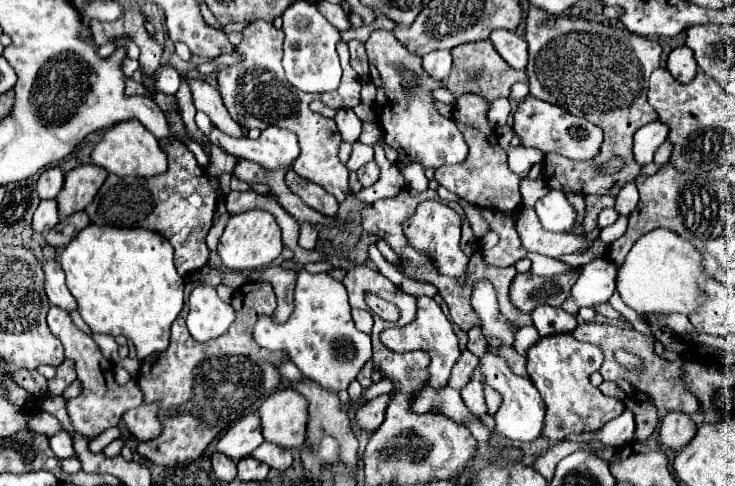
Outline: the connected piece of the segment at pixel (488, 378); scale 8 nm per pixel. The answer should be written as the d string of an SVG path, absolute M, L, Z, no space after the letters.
M491 350L485 352L485 356L481 358L481 368L483 368L483 374L485 374L485 382L495 388L497 392L501 392L503 396L503 404L499 408L499 412L495 414L495 422L497 422L497 428L495 432L501 436L501 438L507 438L511 442L519 440L519 442L535 442L537 438L541 438L541 432L543 432L543 426L545 426L545 402L541 398L541 394L535 390L533 382L529 378L521 378L521 376L515 376L509 366L505 364L503 358L495 356Z

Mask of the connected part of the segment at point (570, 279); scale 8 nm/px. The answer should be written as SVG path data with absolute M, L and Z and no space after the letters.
M581 268L555 276L535 276L531 272L517 274L511 284L511 302L523 312L533 312L545 302L549 306L561 306L571 296L571 286L577 282L579 274Z

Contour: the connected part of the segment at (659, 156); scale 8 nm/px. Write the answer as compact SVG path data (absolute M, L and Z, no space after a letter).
M667 138L657 150L655 150L655 162L659 164L659 166L663 166L665 164L665 160L669 160L669 156L671 156L671 140Z

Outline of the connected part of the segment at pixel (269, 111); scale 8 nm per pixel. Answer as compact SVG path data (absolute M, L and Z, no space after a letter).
M255 20L243 30L243 42L237 46L237 52L245 56L245 60L237 66L223 68L219 72L219 92L225 102L225 108L231 110L231 116L241 126L247 124L247 112L249 112L249 126L255 126L263 130L269 124L277 124L283 128L289 128L297 134L301 152L294 162L293 170L303 176L305 180L311 180L319 184L323 190L333 194L337 202L343 202L349 194L349 174L345 164L339 162L339 130L333 120L323 118L321 114L315 114L309 110L309 102L319 98L329 108L353 108L361 102L359 90L361 80L359 74L349 64L349 48L345 42L337 44L337 54L342 65L343 75L341 84L333 92L319 92L319 94L307 94L291 86L285 78L285 70L281 66L283 58L283 30L275 28L271 22Z

